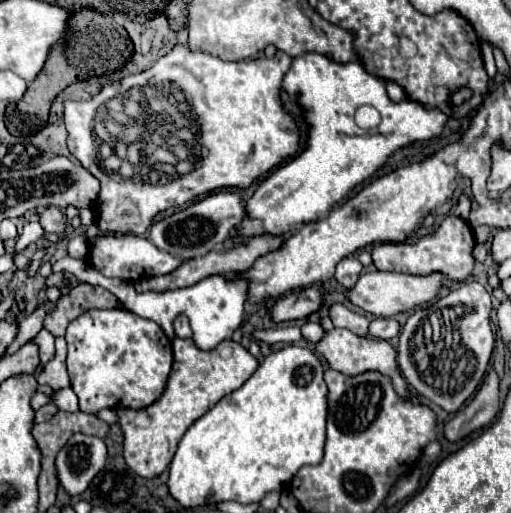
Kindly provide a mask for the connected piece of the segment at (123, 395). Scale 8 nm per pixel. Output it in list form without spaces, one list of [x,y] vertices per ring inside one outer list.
[[[87,310],[81,318],[73,320],[67,328],[67,370],[71,378],[71,388],[79,398],[81,412],[95,414],[101,408],[145,408],[153,404],[165,390],[167,376],[171,372],[173,350],[171,342],[157,326],[157,322],[141,318],[129,310]]]

